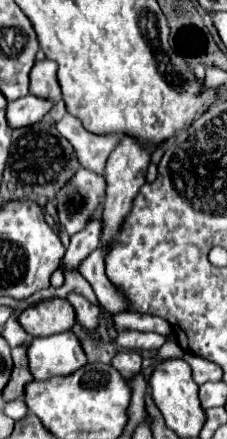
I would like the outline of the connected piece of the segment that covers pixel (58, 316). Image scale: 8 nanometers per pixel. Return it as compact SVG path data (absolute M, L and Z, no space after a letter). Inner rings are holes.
M50 298L26 308L20 314L20 324L30 336L52 336L64 330L72 330L76 324L76 312L64 298Z

